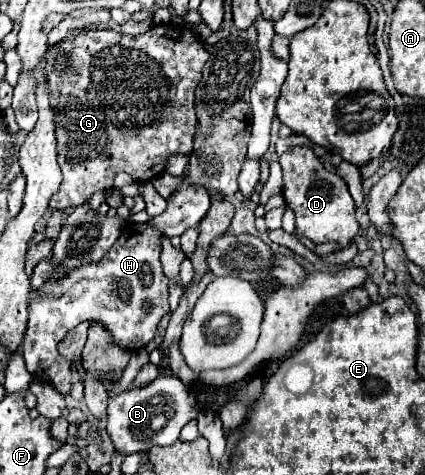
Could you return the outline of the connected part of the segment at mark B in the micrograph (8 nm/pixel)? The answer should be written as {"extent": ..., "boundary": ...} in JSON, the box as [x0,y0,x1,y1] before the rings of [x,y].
{"extent":[108,374,198,454],"boundary":[[[162,374],[144,388],[132,388],[108,398],[108,434],[118,454],[138,454],[152,446],[170,446],[182,426],[198,416],[194,394],[174,374]]]}

